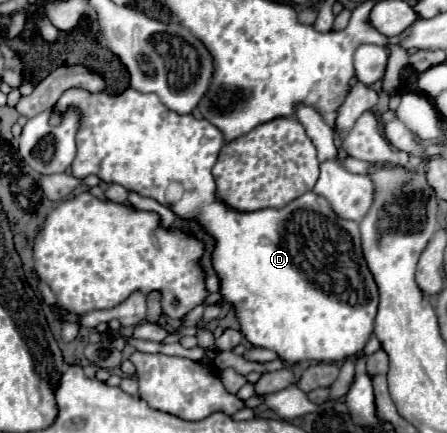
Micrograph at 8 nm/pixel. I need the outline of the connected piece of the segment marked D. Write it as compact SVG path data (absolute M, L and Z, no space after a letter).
M127 88L119 96L109 96L107 92L87 94L85 90L67 90L55 106L55 122L59 122L59 114L67 106L79 106L83 114L77 134L75 168L71 168L71 174L79 180L95 174L105 182L121 184L127 190L171 206L171 210L175 210L175 214L181 218L195 218L199 224L203 224L203 228L217 242L213 266L221 278L223 298L235 306L241 332L253 346L269 348L285 362L317 360L341 364L347 358L363 354L363 348L373 334L379 292L363 260L357 222L339 218L331 210L329 202L319 198L315 192L295 198L283 210L231 210L227 204L217 200L215 180L211 174L219 150L223 148L223 134L207 120L197 120L191 114L181 116L167 110L157 94L143 94L133 88Z

